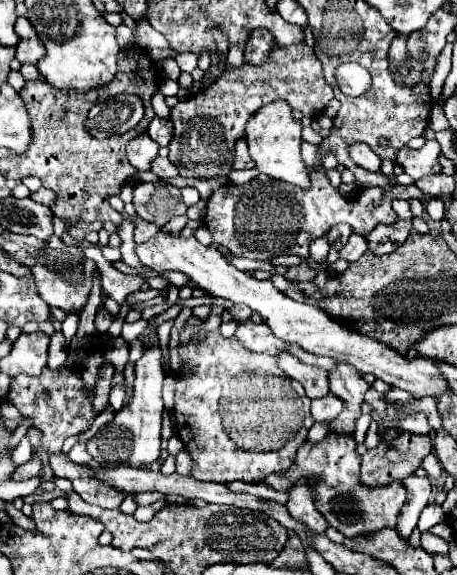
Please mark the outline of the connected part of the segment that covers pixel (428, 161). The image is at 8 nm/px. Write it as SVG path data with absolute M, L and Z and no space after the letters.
M428 140L420 150L412 150L408 146L400 148L396 154L396 162L404 168L408 176L420 180L424 176L440 172L438 154L440 154L440 144L436 140Z

